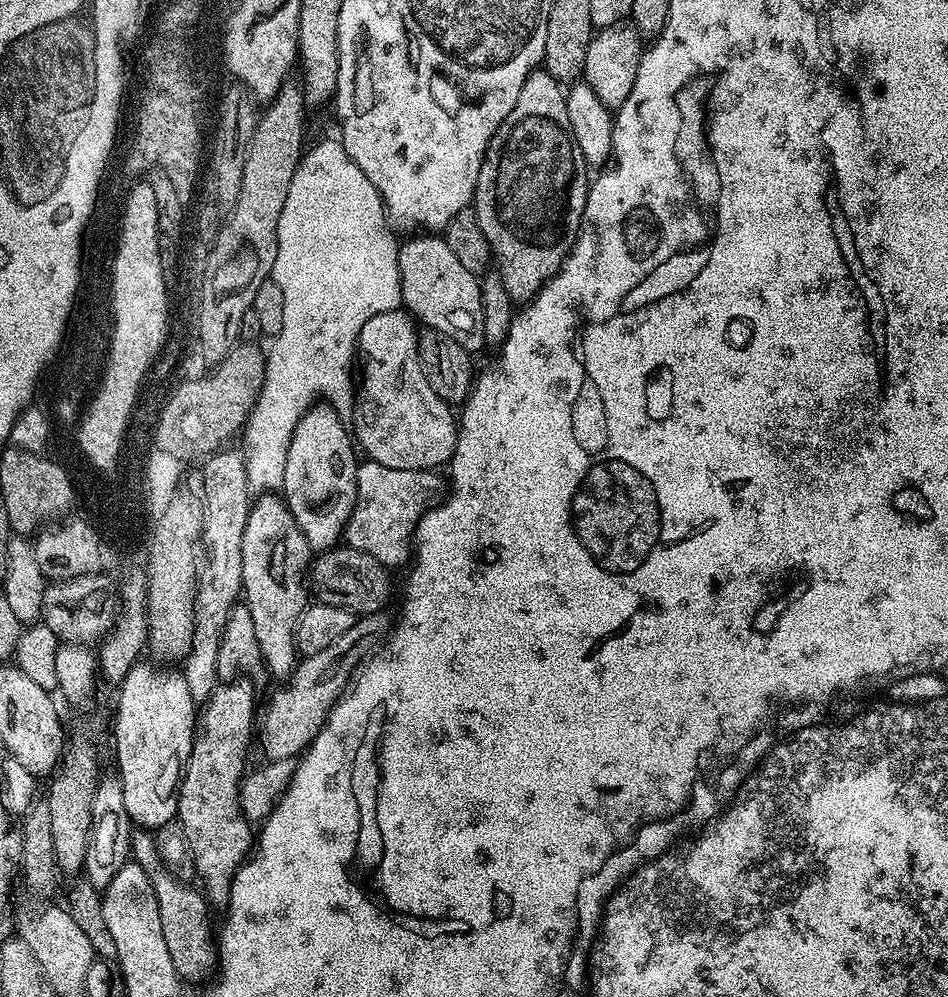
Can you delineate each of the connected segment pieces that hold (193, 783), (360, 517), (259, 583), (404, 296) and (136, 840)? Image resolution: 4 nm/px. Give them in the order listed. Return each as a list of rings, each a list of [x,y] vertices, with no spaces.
[[[240,679],[217,683],[199,709],[192,749],[182,765],[176,794],[176,814],[186,830],[186,838],[190,838],[193,869],[213,905],[227,901],[236,871],[254,848],[253,825],[240,811],[240,782],[246,775],[244,754],[248,742],[254,738],[254,715],[258,707],[249,681]]]
[[[365,459],[356,470],[356,508],[344,527],[347,547],[365,551],[392,570],[399,564],[407,565],[414,548],[416,524],[437,499],[440,480],[436,475],[432,470],[394,470]]]
[[[260,494],[251,501],[245,529],[242,530],[241,552],[242,600],[250,610],[250,619],[254,621],[254,638],[258,638],[260,659],[267,671],[269,668],[274,675],[287,678],[292,675],[298,663],[296,624],[310,600],[310,592],[306,587],[306,573],[310,567],[310,549],[306,534],[302,534],[298,522],[294,522],[294,514],[290,514],[288,505],[279,495]]]
[[[412,234],[399,245],[400,299],[403,307],[423,327],[433,328],[446,338],[454,338],[470,354],[485,347],[482,294],[477,273],[458,262],[458,254],[440,234]]]
[[[136,830],[132,833],[132,856],[142,870],[148,872],[148,877],[152,880],[154,894],[158,898],[158,914],[162,914],[162,934],[166,937],[166,946],[170,950],[170,958],[174,962],[174,970],[181,981],[196,980],[199,976],[213,975],[214,969],[218,964],[218,948],[214,943],[214,928],[208,925],[208,908],[209,901],[205,893],[199,887],[191,888],[193,885],[187,880],[180,880],[169,872],[167,866],[162,862],[158,854],[155,835],[148,830]]]

